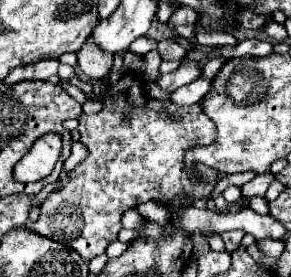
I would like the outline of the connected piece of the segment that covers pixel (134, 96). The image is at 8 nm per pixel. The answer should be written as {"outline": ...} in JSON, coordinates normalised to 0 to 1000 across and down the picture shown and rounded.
{"outline":[[[430,271],[381,314],[381,343],[388,357],[361,365],[347,408],[285,408],[271,422],[271,480],[306,538],[306,567],[210,639],[203,682],[189,682],[141,740],[134,798],[100,812],[134,848],[244,884],[292,942],[361,913],[368,884],[402,863],[423,762],[491,726],[574,740],[615,697],[643,697],[663,718],[711,718],[746,664],[746,614],[674,588],[667,606],[694,661],[663,653],[643,632],[629,581],[629,560],[656,523],[711,523],[746,495],[739,444],[684,394],[684,379],[608,386],[588,365],[505,357],[485,343],[485,278],[450,271]]]}

